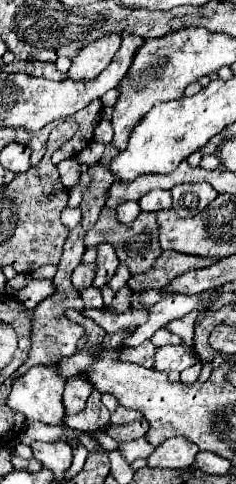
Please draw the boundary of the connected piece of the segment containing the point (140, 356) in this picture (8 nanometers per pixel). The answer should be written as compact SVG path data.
M147 339L143 341L139 347L123 347L119 351L119 357L123 361L131 361L131 363L139 363L139 365L145 365L145 367L151 367L153 365L153 355L155 355L155 345Z

